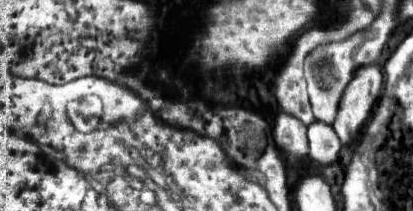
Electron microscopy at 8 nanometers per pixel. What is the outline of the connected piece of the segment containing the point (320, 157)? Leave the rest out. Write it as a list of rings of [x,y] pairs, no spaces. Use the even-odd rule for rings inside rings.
[[[315,121],[309,125],[307,131],[309,137],[309,157],[321,165],[335,163],[339,157],[341,141],[337,133],[333,131],[333,125],[327,125],[323,121]]]

